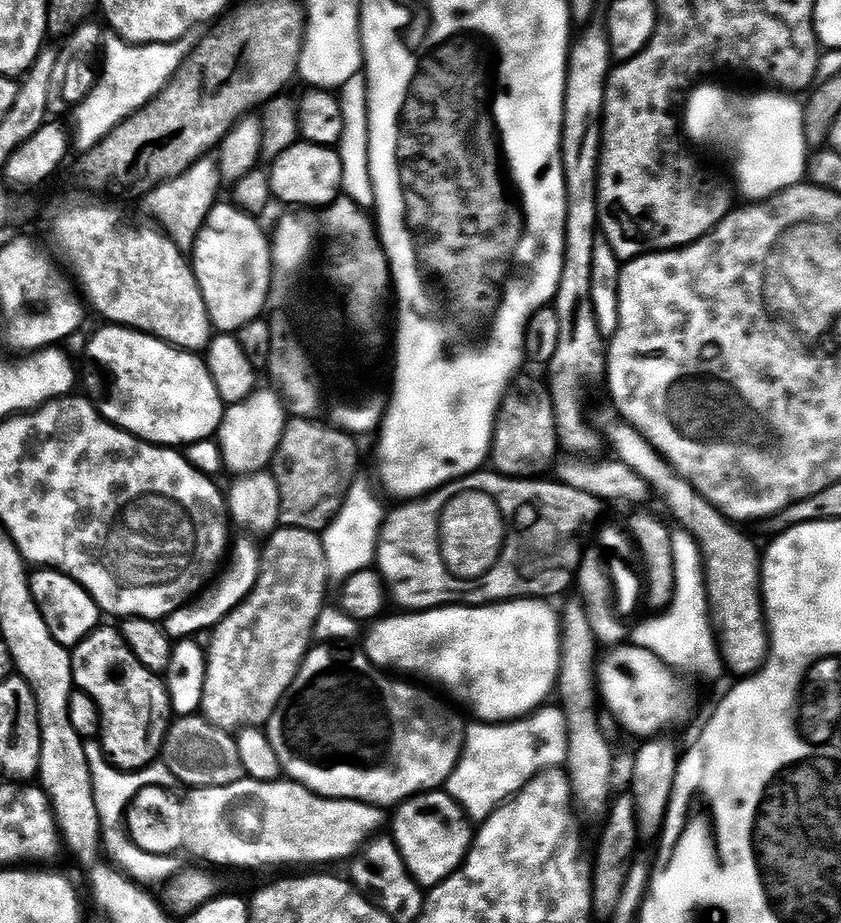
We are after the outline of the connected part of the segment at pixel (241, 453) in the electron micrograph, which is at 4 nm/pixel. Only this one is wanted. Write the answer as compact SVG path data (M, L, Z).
M257 390L242 402L227 405L224 421L220 424L218 443L224 459L224 468L232 471L233 477L252 476L263 472L271 465L278 450L278 442L284 433L286 405L275 391Z

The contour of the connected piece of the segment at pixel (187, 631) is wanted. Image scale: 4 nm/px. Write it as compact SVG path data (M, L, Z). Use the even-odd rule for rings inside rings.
M240 544L235 548L236 545L231 549L230 559L215 582L209 583L199 596L189 600L187 604L183 604L178 610L174 610L170 615L164 617L162 621L164 633L173 642L196 638L199 637L199 632L206 631L205 633L207 633L209 630L215 629L216 625L222 623L254 590L260 573L261 549L255 548L252 544Z

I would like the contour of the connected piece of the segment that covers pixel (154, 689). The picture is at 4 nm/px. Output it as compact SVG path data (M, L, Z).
M97 626L87 638L71 649L72 679L79 691L85 692L100 711L100 727L102 729L102 752L108 756L125 773L139 772L157 763L164 747L164 739L168 733L168 725L173 719L172 703L168 700L168 690L157 673L146 670L138 658L134 658L134 650L124 641L123 631L119 627L104 628Z

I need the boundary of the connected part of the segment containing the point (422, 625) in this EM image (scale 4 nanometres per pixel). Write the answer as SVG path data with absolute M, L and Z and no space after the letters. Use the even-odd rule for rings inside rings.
M525 598L483 606L429 608L427 612L385 615L375 621L362 644L370 663L381 670L391 670L408 678L421 676L445 688L460 704L469 704L480 722L511 722L539 709L548 695L553 695L560 678L560 622L557 616L516 616L549 612L553 605L544 598Z

